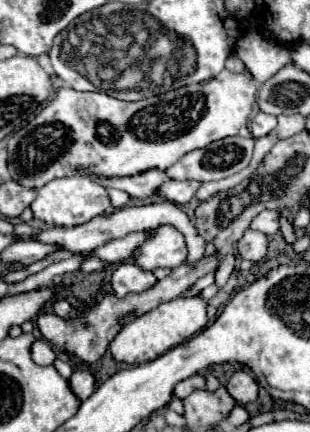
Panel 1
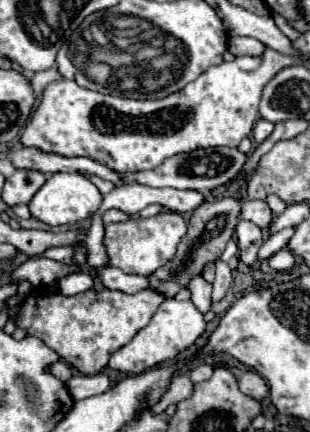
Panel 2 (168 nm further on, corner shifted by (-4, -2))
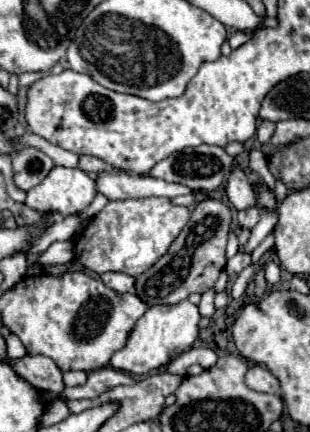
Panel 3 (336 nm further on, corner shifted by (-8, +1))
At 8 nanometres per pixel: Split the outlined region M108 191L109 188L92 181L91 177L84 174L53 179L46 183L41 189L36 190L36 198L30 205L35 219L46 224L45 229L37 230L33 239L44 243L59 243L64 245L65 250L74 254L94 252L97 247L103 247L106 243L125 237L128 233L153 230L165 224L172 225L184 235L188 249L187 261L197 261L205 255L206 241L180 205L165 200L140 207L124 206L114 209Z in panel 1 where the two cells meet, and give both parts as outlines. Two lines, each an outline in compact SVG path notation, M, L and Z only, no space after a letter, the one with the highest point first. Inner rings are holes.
M84 174L53 179L36 190L36 198L30 208L35 219L43 221L46 227L77 227L114 209L108 191L109 188Z
M165 200L160 203L151 203L150 205L147 204L140 207L124 206L120 209L113 209L111 212L98 215L94 219L90 219L88 223L77 227L45 227L43 230L37 230L33 239L43 241L44 243L59 243L59 245L64 245L65 250L75 254L94 252L97 247L103 247L106 243L125 237L128 233L153 230L164 224L172 225L172 227L175 227L176 230L184 235L188 249L187 261L193 262L205 255L206 241L197 231L194 222L191 222L188 218L188 215L180 205Z

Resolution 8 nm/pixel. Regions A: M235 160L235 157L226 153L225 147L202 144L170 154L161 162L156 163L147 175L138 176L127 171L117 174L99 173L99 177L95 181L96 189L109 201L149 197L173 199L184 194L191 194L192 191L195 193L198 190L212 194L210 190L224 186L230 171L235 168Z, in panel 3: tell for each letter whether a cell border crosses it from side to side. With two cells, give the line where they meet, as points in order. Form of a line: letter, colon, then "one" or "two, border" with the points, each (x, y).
A: two, border (147, 175), (165, 181), (177, 182), (192, 190)

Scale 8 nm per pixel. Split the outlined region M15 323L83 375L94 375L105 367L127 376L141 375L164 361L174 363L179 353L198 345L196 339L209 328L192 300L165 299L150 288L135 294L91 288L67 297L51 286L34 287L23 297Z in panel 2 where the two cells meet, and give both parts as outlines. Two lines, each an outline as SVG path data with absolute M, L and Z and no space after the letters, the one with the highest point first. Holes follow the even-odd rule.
M40 286L23 297L15 323L17 328L26 332L26 336L43 341L76 373L94 375L108 366L109 357L115 351L130 343L134 335L148 325L164 299L150 288L135 294L91 288L67 297L51 286Z
M164 299L146 327L134 335L132 341L120 347L109 357L108 368L127 376L141 375L142 373L157 368L161 363L174 363L178 354L186 352L192 346L198 345L196 339L204 333L209 325L204 321L204 314L198 311L192 300L178 301L177 299Z

